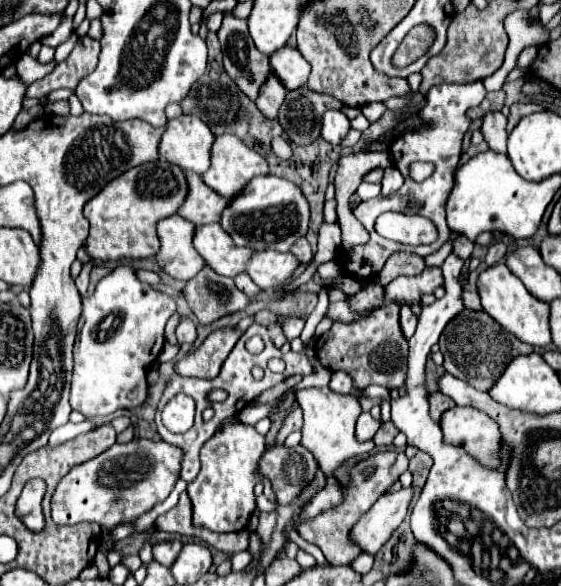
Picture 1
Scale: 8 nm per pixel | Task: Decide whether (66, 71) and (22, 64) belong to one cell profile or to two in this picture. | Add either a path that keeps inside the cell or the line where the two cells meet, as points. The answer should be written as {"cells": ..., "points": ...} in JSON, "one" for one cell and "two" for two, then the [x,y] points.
{"cells":"two","points":[[28,87],[35,81],[41,80],[45,76],[47,76],[47,74],[50,74],[55,69],[56,65]]}

